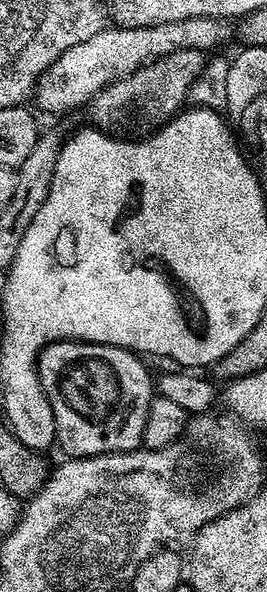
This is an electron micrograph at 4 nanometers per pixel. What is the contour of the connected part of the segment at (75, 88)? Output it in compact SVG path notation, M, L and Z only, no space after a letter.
M190 17L186 21L170 21L149 27L105 26L103 31L90 37L90 41L82 41L66 49L66 53L62 53L54 65L45 69L36 85L34 99L42 110L53 111L56 115L72 111L75 107L83 108L103 87L125 79L158 56L169 55L187 47L211 53L231 31L233 34L234 27L229 20L214 17Z

